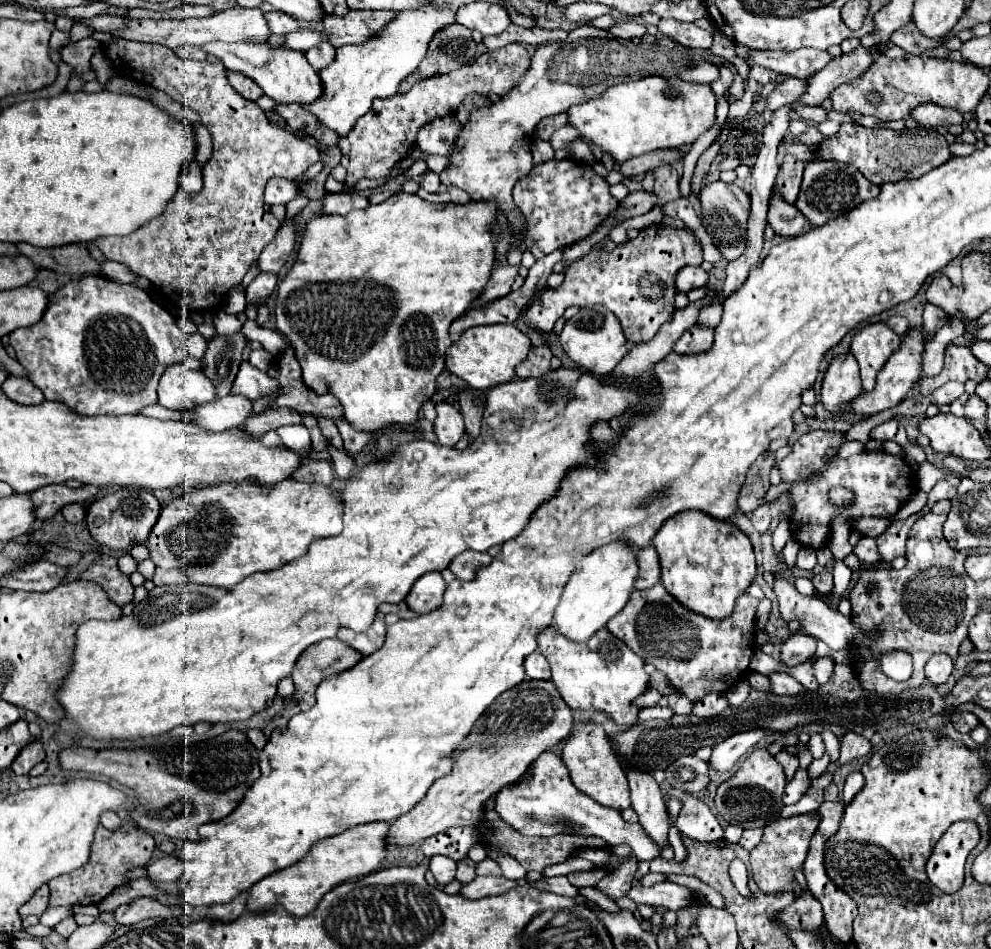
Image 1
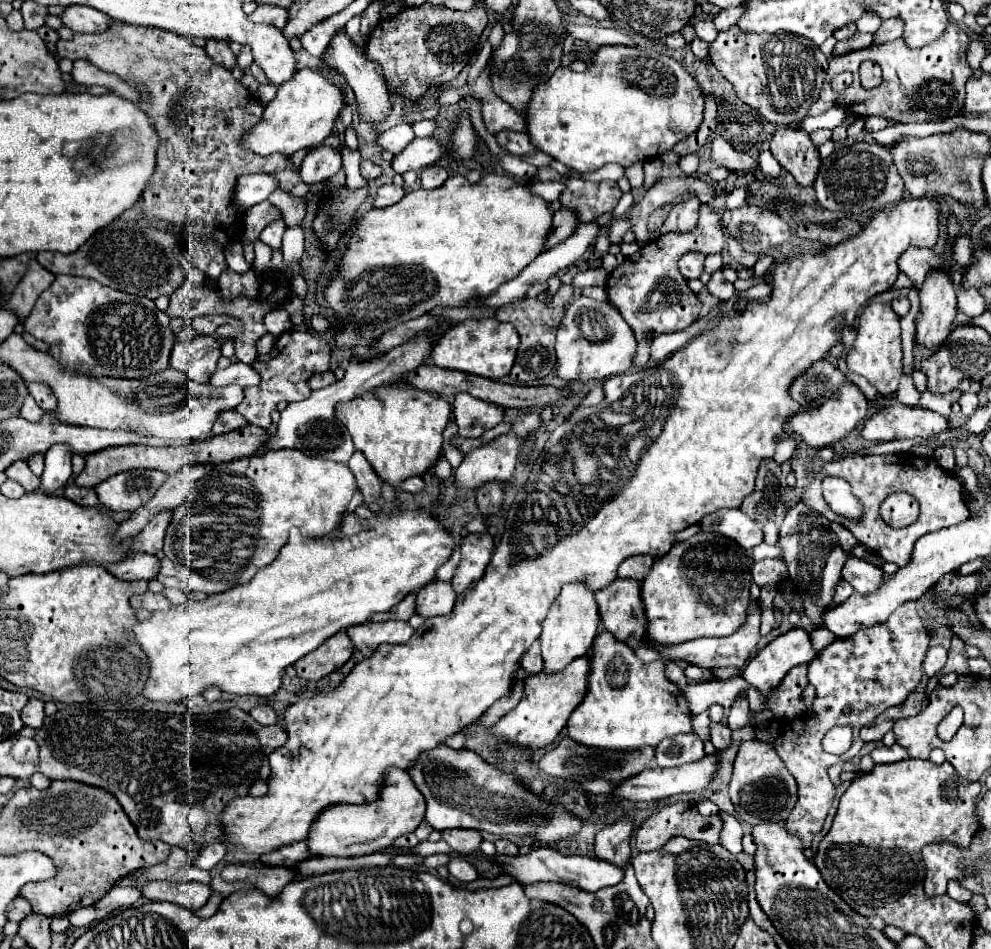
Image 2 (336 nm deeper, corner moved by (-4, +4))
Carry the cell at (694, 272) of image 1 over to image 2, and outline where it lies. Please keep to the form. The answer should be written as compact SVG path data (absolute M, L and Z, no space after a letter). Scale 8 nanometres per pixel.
M686 253L678 261L678 267L686 279L698 279L704 271L704 255L702 253Z

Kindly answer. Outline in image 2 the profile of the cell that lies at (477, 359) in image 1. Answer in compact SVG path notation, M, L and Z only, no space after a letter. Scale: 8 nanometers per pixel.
M466 319L450 327L432 349L432 361L438 367L458 369L464 373L474 373L488 379L500 379L510 373L516 351L520 345L518 331L510 323L492 319Z

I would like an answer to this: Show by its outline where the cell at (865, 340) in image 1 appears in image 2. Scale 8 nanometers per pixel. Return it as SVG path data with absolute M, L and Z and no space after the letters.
M870 303L862 315L858 325L858 337L854 347L846 357L846 365L850 371L868 379L882 395L898 389L898 381L902 377L902 343L900 343L900 319L886 303Z

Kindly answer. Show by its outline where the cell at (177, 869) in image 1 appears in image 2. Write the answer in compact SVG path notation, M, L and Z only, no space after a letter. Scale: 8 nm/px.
M214 841L214 843L208 843L200 849L200 853L194 857L194 865L198 869L204 869L204 871L210 871L214 869L226 855L226 849L224 849L224 843L222 841Z

